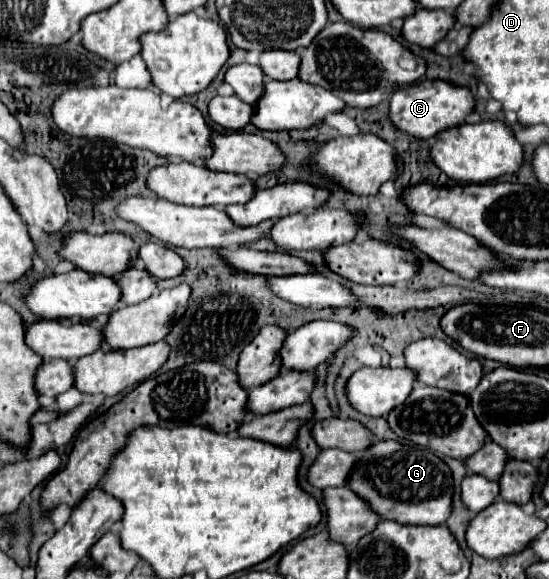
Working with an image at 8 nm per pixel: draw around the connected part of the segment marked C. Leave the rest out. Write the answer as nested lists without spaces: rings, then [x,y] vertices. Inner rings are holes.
[[[420,80],[412,86],[400,88],[390,100],[390,120],[392,124],[420,140],[428,140],[444,128],[454,128],[464,122],[464,118],[474,110],[474,96],[468,88],[452,86],[444,80]]]

